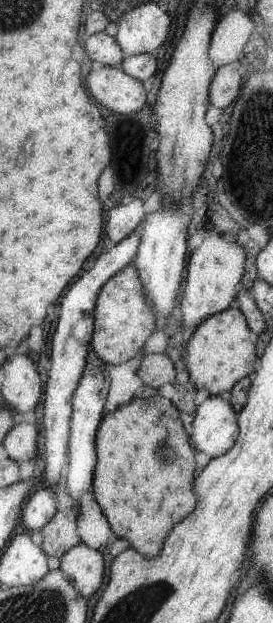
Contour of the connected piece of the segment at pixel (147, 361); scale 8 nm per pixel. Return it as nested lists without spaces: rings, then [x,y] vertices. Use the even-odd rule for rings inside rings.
[[[165,353],[144,354],[141,356],[137,374],[143,385],[159,390],[163,384],[171,384],[177,378],[173,361]]]

